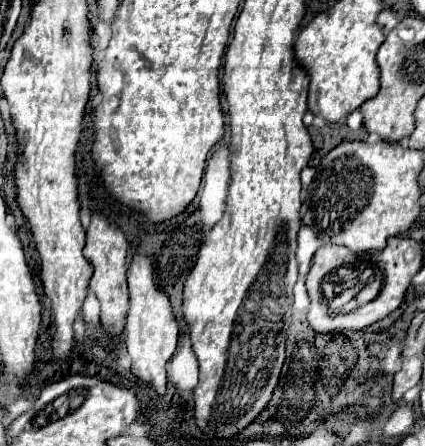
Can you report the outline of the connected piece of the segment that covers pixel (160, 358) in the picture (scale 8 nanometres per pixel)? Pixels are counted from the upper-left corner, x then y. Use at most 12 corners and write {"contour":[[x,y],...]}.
{"contour":[[149,256],[127,272],[131,372],[167,390],[179,324]]}

